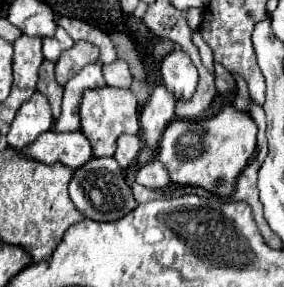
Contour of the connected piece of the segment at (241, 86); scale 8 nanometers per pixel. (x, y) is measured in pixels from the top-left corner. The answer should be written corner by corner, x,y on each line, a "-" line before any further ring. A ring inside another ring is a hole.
233,74
235,78
235,84
237,84
237,95
233,101
233,106
239,110
239,112
249,113
249,105
252,101
247,87
247,82
239,76
239,74

